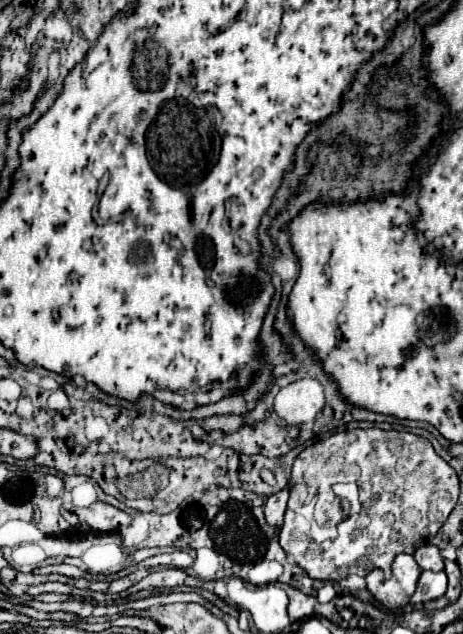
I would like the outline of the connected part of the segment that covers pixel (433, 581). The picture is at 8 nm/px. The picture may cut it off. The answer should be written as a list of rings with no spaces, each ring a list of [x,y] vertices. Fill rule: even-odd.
[[[425,570],[425,572],[421,572],[421,576],[417,580],[417,590],[411,596],[409,603],[416,605],[435,600],[435,598],[441,598],[445,594],[445,590],[447,590],[445,572]]]

